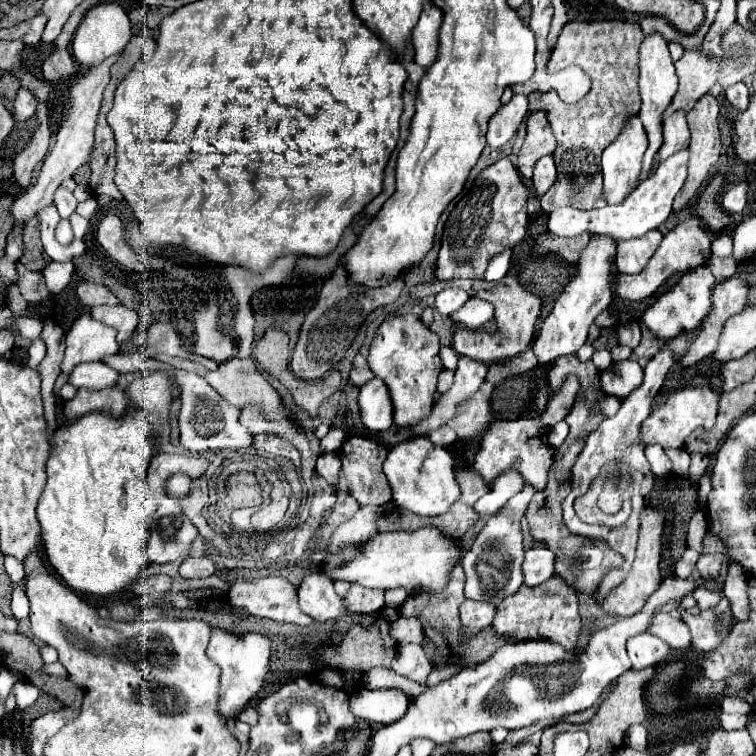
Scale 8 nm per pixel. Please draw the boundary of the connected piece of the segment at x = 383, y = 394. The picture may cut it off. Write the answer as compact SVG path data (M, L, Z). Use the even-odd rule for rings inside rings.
M381 378L369 380L369 384L361 386L359 394L361 408L361 424L369 432L385 432L393 426L393 402L389 396L389 388L385 388Z

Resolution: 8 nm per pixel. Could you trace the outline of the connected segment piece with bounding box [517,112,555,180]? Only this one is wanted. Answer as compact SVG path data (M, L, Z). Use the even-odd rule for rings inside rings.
M535 112L529 116L529 124L527 124L527 136L525 142L517 154L517 170L519 174L529 180L533 166L539 158L551 154L555 150L555 138L553 132L547 124L547 116L545 112Z

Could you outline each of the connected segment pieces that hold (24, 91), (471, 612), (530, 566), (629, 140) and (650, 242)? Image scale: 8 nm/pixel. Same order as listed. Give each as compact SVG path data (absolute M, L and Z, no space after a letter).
M21 88L15 100L15 120L29 120L37 110L37 98L29 88Z
M465 600L459 610L461 610L463 630L469 632L469 634L489 626L493 622L495 612L497 612L495 606L485 604L485 602L477 602L477 600Z
M533 546L525 552L523 560L523 584L525 586L539 586L541 582L553 576L553 562L555 554L545 546Z
M631 116L621 134L605 148L603 152L603 196L609 204L621 204L625 200L625 196L629 196L629 192L633 190L633 184L637 182L639 174L641 174L641 162L643 162L643 154L649 146L645 128L639 120L639 116Z
M659 230L647 232L645 236L639 236L637 240L625 240L625 244L617 246L617 270L621 274L637 274L641 272L647 262L651 260L653 252L659 248L663 240L663 234Z

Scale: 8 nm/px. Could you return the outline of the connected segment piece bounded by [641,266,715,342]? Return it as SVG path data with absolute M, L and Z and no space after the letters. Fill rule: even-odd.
M701 266L697 270L687 272L667 294L659 296L659 300L645 310L643 314L643 322L647 324L647 328L663 342L675 338L681 332L689 332L701 326L701 322L705 320L709 308L711 308L711 292L715 288L715 276L711 274L709 266Z

